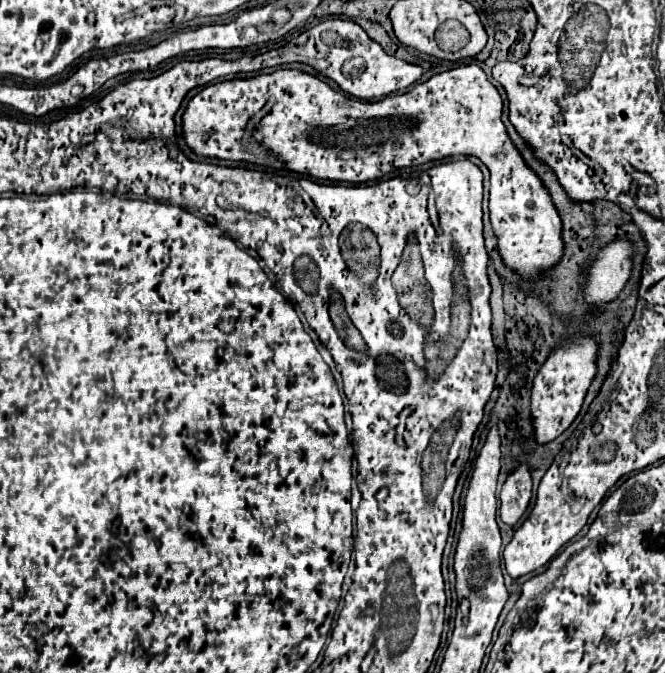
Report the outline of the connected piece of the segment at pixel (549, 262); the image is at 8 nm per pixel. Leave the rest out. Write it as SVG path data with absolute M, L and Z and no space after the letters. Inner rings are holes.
M477 64L441 72L405 94L377 102L339 94L321 78L301 70L275 70L271 74L215 82L193 96L181 116L187 146L197 156L257 162L253 154L241 150L239 140L247 120L263 108L269 96L277 98L277 94L287 94L287 102L291 102L285 106L277 102L263 118L261 146L275 160L261 164L309 174L319 180L359 184L377 180L395 168L421 166L459 154L477 156L491 172L491 226L503 264L521 280L535 284L563 258L565 242L559 212L537 172L527 166L511 142L501 120L501 94ZM493 182L501 182L499 188L493 188Z

